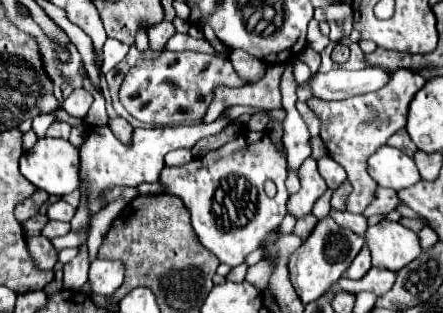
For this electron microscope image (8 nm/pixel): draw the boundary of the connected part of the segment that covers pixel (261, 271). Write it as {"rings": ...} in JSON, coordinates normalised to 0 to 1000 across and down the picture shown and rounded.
{"rings":[[[594,827],[594,834],[585,834],[580,847],[562,853],[553,898],[562,898],[562,904],[571,904],[576,917],[594,923],[598,904],[607,904],[607,879],[616,872],[616,853],[621,853],[616,827]]]}

